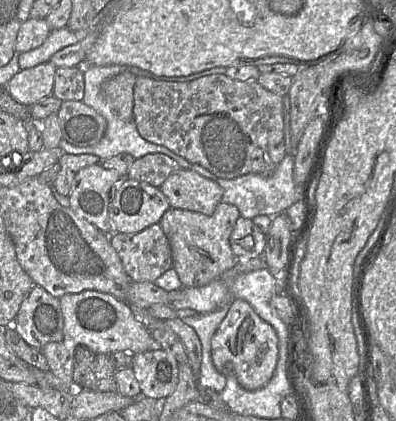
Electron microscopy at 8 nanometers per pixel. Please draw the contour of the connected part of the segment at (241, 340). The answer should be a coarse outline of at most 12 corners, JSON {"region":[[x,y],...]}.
{"region":[[243,299],[211,340],[218,372],[248,391],[273,377],[279,340]]}

